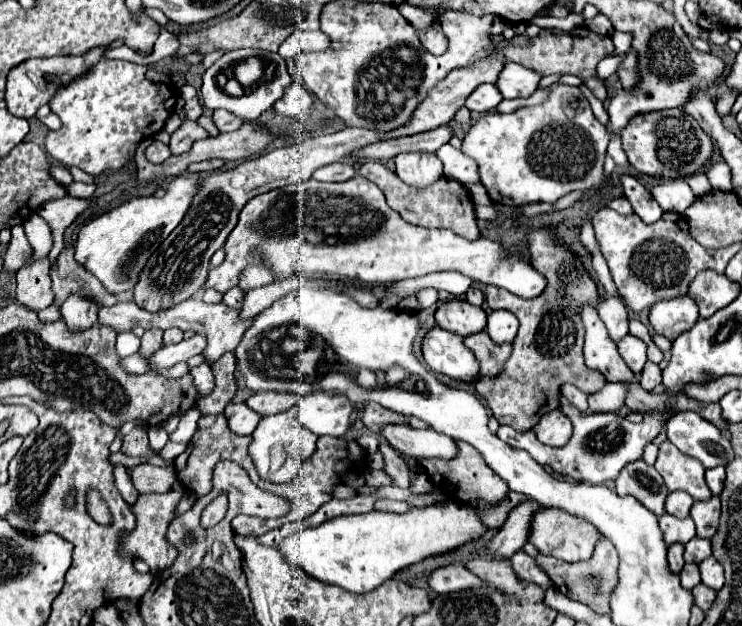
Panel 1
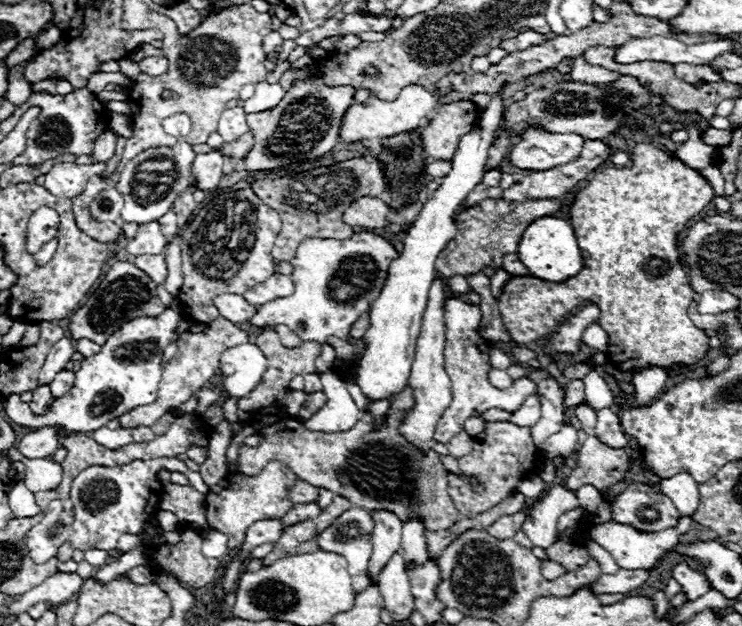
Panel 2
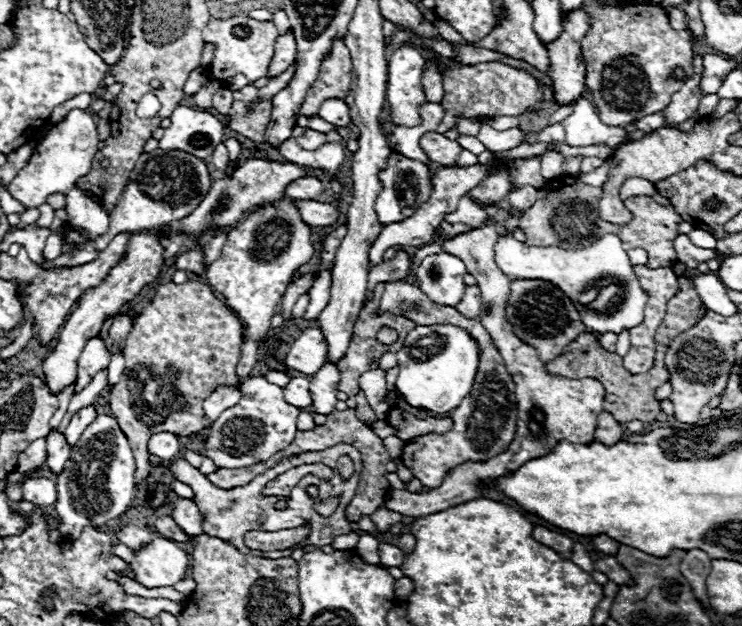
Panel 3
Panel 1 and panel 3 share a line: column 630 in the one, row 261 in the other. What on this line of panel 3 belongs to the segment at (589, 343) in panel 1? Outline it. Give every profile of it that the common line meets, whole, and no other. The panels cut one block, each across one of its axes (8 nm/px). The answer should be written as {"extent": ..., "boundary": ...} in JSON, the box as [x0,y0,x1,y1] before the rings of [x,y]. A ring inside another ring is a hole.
{"extent":[370,166,490,266],"boundary":[[[470,166],[470,168],[442,168],[440,172],[436,172],[432,176],[432,194],[430,198],[414,212],[414,216],[402,220],[402,222],[396,222],[396,224],[388,224],[382,228],[380,236],[376,238],[376,242],[372,244],[370,248],[370,266],[374,264],[380,264],[382,260],[382,254],[386,252],[386,248],[390,246],[424,246],[428,244],[432,238],[434,238],[434,232],[436,228],[440,226],[440,222],[444,220],[446,214],[454,212],[460,198],[470,192],[480,180],[484,180],[484,176],[490,172],[488,166]]]}

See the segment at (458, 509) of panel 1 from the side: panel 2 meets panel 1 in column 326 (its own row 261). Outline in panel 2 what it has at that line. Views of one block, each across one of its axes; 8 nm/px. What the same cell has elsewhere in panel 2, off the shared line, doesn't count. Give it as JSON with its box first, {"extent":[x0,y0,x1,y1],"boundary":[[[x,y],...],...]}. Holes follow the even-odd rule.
{"extent":[516,216,584,282],"boundary":[[[544,216],[544,218],[534,220],[524,230],[516,254],[518,254],[520,262],[528,268],[530,276],[546,280],[546,282],[564,282],[564,280],[576,276],[584,266],[582,252],[578,248],[572,226],[566,220],[560,220],[554,216]]]}

